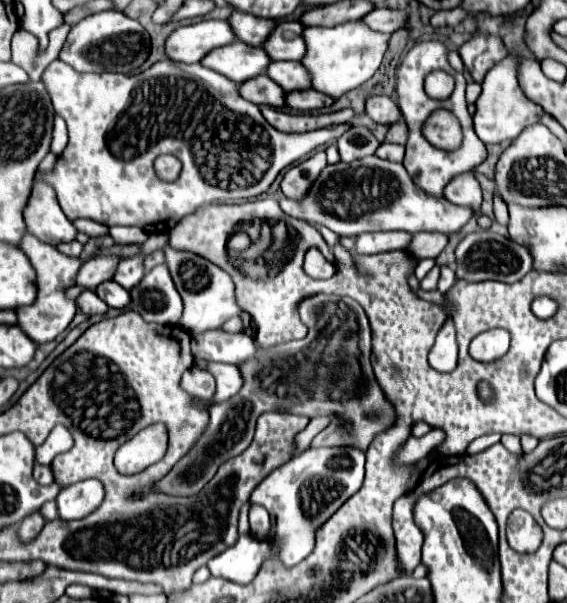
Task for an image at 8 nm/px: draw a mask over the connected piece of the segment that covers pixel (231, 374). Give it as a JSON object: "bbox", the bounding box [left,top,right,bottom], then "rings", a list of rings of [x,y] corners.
{"bbox":[208,362,244,404],"rings":[[[210,362],[208,372],[216,378],[216,396],[214,396],[214,400],[210,404],[228,400],[230,396],[238,394],[240,388],[244,386],[244,378],[242,378],[242,372],[238,370],[238,366]]]}

